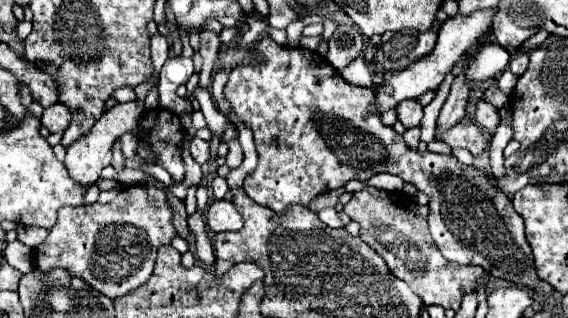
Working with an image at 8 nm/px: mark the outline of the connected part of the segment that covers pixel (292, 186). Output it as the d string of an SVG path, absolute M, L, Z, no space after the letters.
M268 35L264 39L260 39L252 51L256 55L262 57L260 63L254 63L254 65L238 65L232 69L230 77L228 77L228 83L224 87L224 95L226 99L230 101L230 107L232 111L252 129L254 133L254 143L256 143L256 151L260 155L258 159L258 167L252 175L248 175L244 179L244 189L246 193L258 203L258 205L264 205L268 209L272 209L274 213L282 215L286 213L292 205L302 205L302 207L308 207L318 195L326 193L326 191L332 191L332 189L340 189L344 187L348 181L352 179L358 179L358 181L368 181L370 177L378 175L378 173L392 173L392 175L398 175L402 177L406 183L412 183L418 191L426 193L432 201L430 201L430 215L428 215L428 225L430 225L430 233L432 233L432 239L434 243L438 245L440 253L448 259L448 261L454 261L454 263L460 263L460 265L480 265L488 275L492 277L498 277L498 279L506 279L506 281L514 281L514 283L520 283L520 285L528 285L530 289L538 291L538 293L550 293L552 287L542 281L538 277L538 273L534 271L534 257L532 257L532 251L530 251L530 245L526 243L526 237L524 237L524 221L522 217L514 211L512 207L512 201L504 195L502 189L498 189L490 177L486 177L482 171L478 171L476 167L468 167L468 165L462 165L454 155L440 155L440 153L430 153L430 151L424 151L424 153L418 153L416 149L410 149L406 147L404 143L404 137L400 133L394 131L394 127L390 125L384 125L380 115L378 113L370 113L368 107L374 103L376 95L372 89L366 89L366 87L356 87L356 85L350 85L346 83L338 71L334 71L334 67L330 67L330 63L326 63L326 59L318 53L318 51L308 51L308 49L302 49L302 47L282 47L278 45L274 39L270 39Z

